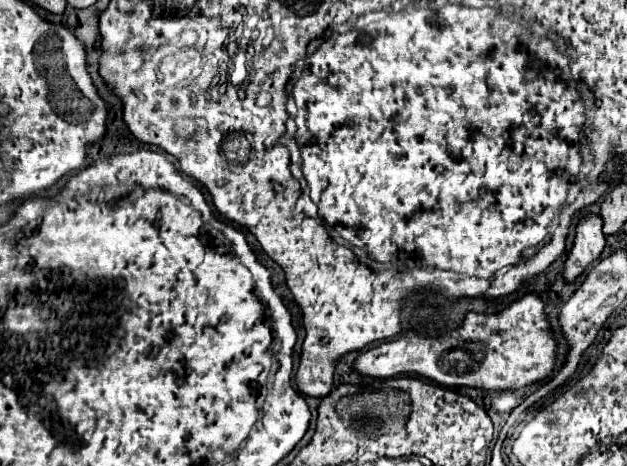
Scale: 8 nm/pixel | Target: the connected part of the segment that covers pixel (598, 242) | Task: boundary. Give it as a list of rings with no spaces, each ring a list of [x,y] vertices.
[[[584,214],[576,226],[576,238],[564,266],[564,278],[572,282],[590,262],[602,254],[604,244],[606,238],[602,232],[602,218],[598,214]]]

